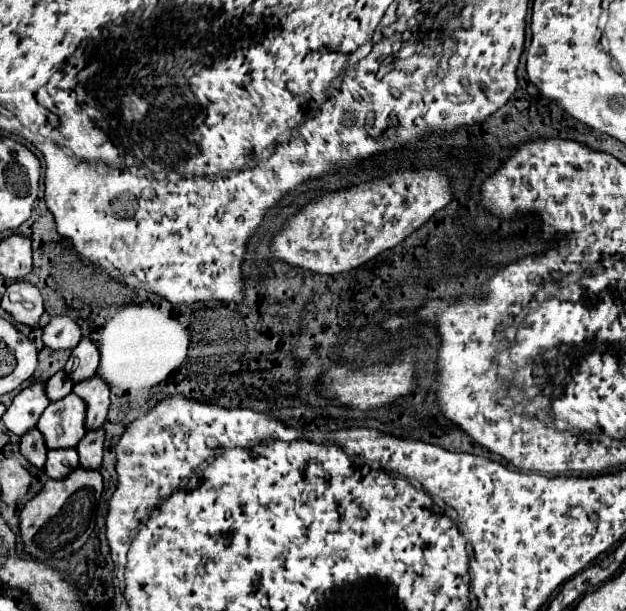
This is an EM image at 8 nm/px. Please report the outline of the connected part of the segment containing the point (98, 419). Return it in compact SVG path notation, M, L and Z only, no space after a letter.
M92 376L88 380L74 384L72 392L86 402L86 408L88 408L86 428L100 428L106 420L108 406L110 406L108 384L100 376Z

